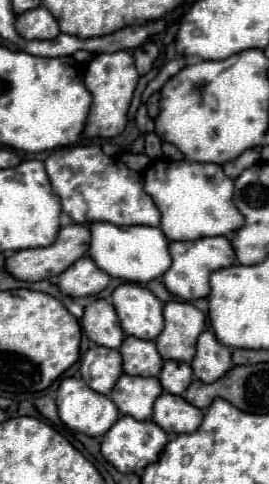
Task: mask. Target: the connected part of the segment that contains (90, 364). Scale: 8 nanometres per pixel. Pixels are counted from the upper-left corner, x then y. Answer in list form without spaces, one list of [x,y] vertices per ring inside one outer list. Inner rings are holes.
[[[92,347],[80,359],[80,373],[90,389],[110,395],[114,383],[122,375],[122,357],[116,349]]]

